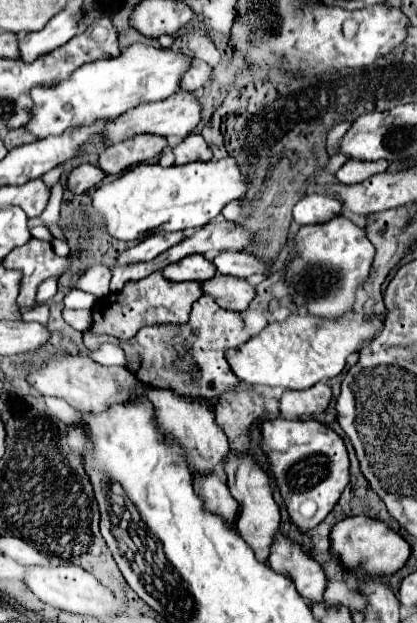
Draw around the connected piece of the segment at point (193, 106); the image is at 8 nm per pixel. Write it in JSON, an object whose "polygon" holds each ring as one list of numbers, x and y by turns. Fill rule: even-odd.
{"polygon":[[179,91,167,101,139,105,135,109,111,119,111,129,107,129,107,133,111,133,111,141,115,141,115,143,125,141,139,133,155,133,155,135,165,135,165,137,169,137,169,135,187,137,199,125,199,121,201,121,201,103,191,93]]}

